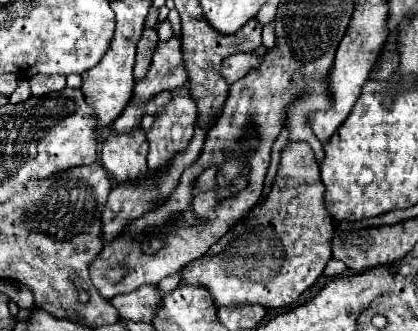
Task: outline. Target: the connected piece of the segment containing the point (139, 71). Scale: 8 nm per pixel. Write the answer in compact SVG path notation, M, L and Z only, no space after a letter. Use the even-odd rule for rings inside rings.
M144 29L140 41L138 41L138 49L136 49L136 63L134 63L134 77L136 81L140 81L140 77L146 75L148 65L152 61L152 53L154 47L158 43L158 35L154 29Z

